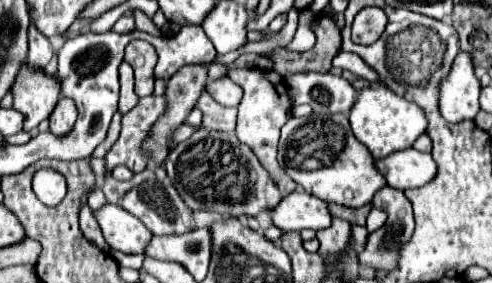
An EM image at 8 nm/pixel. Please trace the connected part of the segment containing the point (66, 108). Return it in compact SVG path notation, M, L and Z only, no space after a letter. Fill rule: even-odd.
M60 98L54 112L50 114L50 132L56 136L66 136L72 132L76 122L76 106L68 98Z

